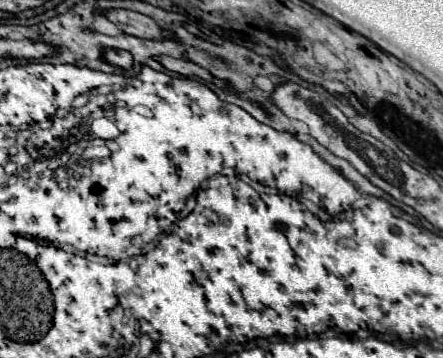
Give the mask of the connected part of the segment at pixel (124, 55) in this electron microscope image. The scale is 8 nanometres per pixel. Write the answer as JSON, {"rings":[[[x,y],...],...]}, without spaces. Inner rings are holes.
{"rings":[[[103,49],[101,51],[101,59],[107,61],[109,65],[121,67],[123,71],[129,71],[133,67],[133,55],[129,51],[121,51],[121,49]]]}

